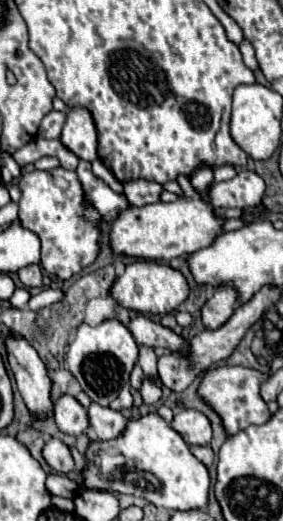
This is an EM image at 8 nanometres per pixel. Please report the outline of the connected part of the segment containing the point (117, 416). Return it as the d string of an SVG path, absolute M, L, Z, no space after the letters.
M92 402L88 406L88 420L92 430L96 432L98 440L112 440L116 436L120 436L120 432L124 430L128 418L112 408L104 408L98 406L96 402Z

